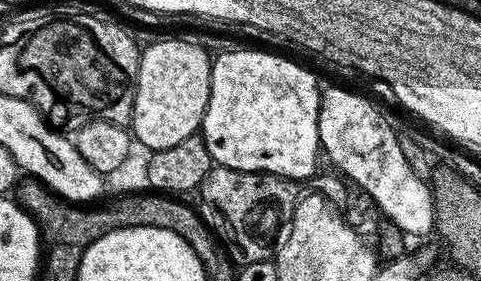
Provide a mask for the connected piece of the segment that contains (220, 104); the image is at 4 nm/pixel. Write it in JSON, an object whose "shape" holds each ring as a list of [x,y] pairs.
{"shape":[[[231,49],[216,56],[211,62],[209,103],[201,126],[201,136],[209,147],[212,162],[237,171],[272,173],[296,183],[302,183],[306,177],[314,178],[320,168],[319,157],[321,159],[318,137],[320,92],[321,84],[305,66],[279,53],[266,53],[263,49]]]}

